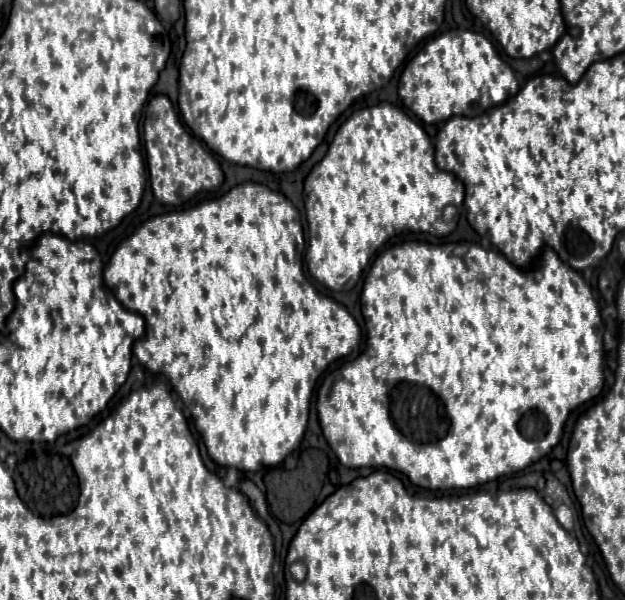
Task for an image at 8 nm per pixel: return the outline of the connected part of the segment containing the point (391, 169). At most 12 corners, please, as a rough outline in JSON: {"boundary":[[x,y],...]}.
{"boundary":[[402,109],[354,111],[304,181],[310,275],[352,289],[464,185]]}

